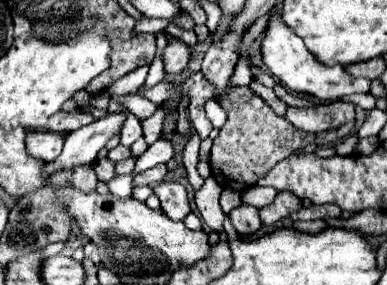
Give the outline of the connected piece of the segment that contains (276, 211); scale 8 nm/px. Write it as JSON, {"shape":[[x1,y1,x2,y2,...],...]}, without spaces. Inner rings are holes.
{"shape":[[280,191,270,205,266,205,266,207,260,209,262,225,270,227,270,225,282,221,284,217,296,213,300,207,302,207,302,203,300,203,300,199,296,195,292,195,290,191]]}

